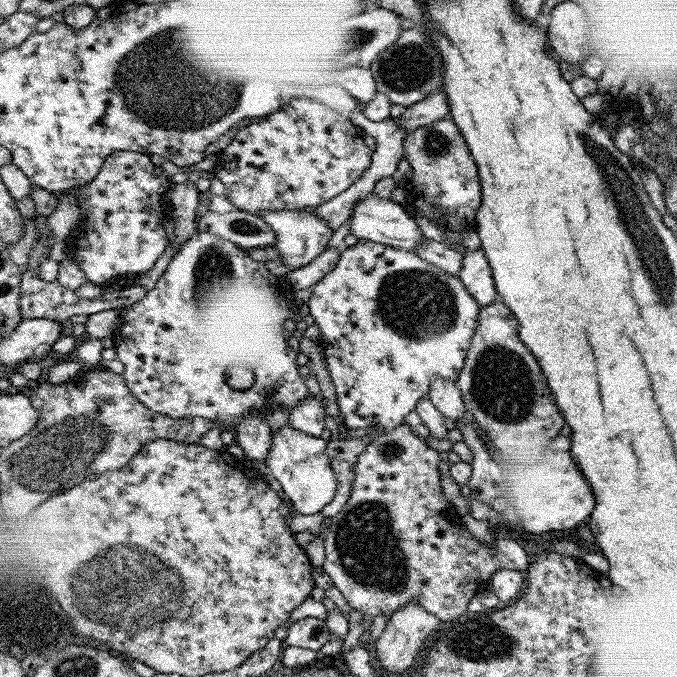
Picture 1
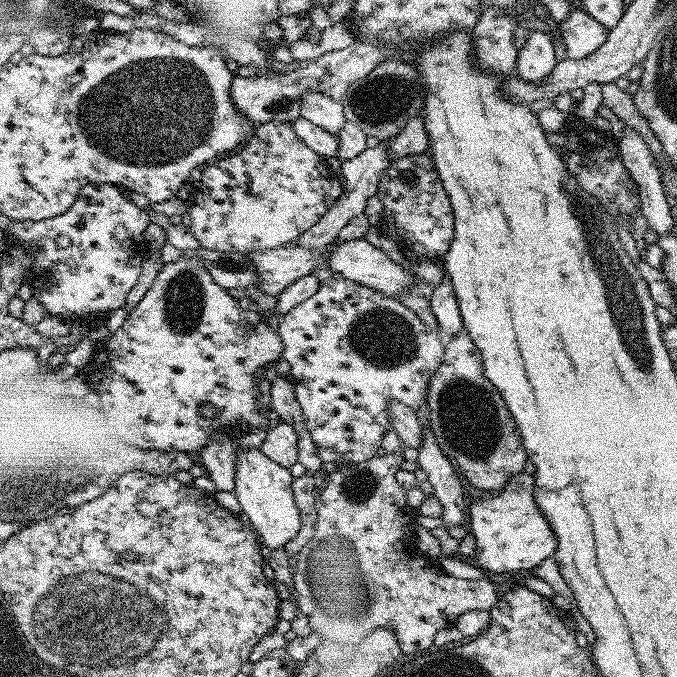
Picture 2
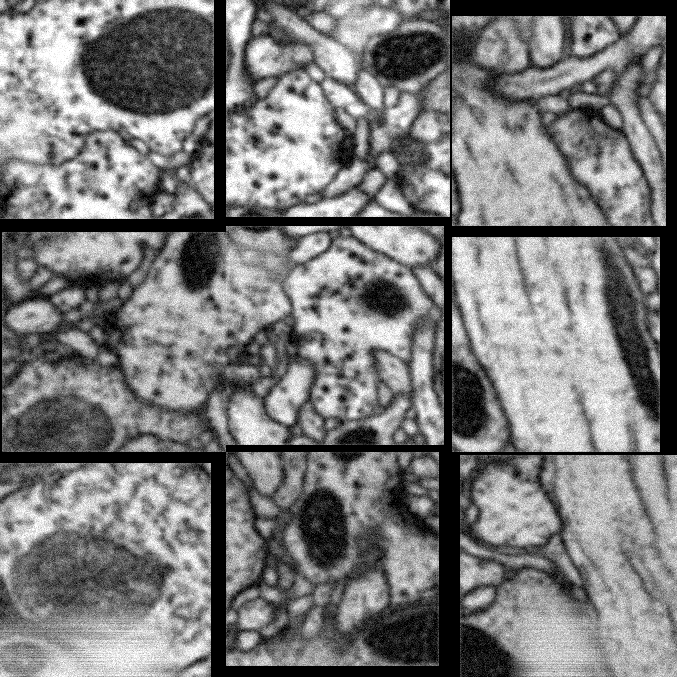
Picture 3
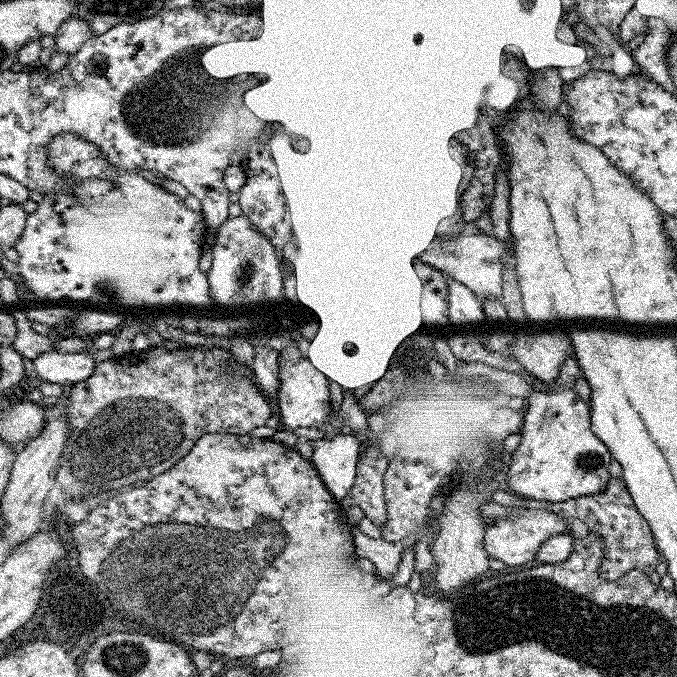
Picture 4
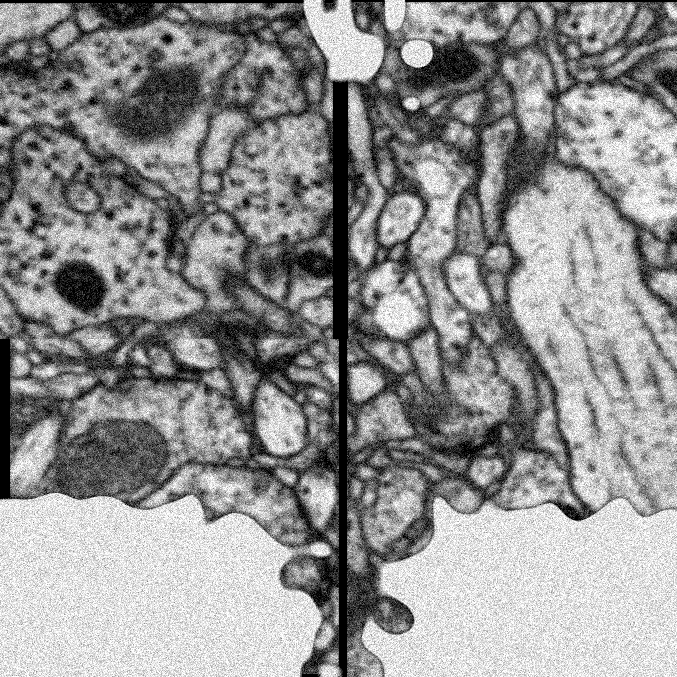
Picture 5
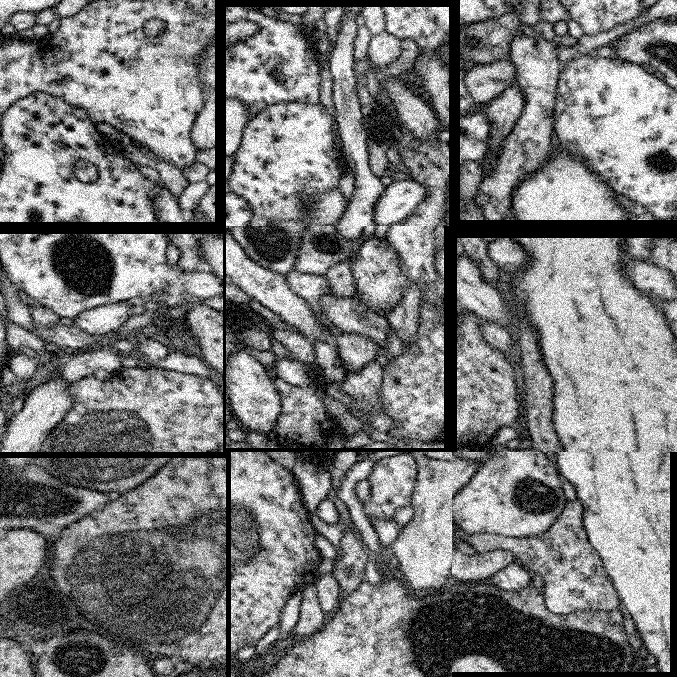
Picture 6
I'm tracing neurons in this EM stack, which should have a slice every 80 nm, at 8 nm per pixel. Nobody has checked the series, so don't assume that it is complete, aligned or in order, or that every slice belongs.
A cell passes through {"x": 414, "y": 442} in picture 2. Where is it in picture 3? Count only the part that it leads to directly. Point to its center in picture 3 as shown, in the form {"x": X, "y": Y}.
{"x": 394, "y": 374}

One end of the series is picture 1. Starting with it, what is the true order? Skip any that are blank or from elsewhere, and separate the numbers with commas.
1, 2, 3, 4, 5, 6

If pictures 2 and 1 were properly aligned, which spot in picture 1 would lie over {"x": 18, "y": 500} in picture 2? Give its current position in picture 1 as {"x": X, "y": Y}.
{"x": 51, "y": 467}

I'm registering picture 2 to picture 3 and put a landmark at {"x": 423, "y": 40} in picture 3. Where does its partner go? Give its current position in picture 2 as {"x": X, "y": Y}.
{"x": 402, "y": 79}

